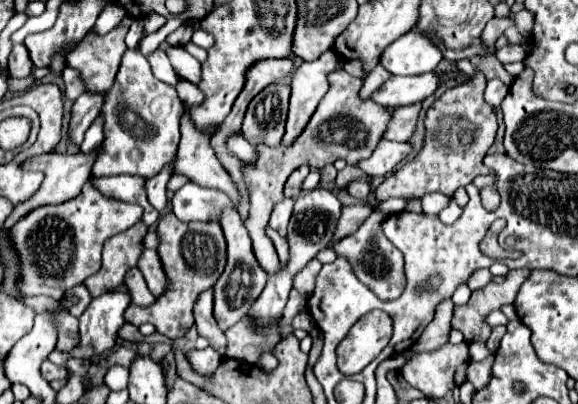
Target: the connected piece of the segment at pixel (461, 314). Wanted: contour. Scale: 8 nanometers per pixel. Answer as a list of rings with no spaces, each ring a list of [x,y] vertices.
[[[512,269],[504,283],[488,283],[484,289],[472,293],[470,301],[462,307],[454,307],[452,327],[458,329],[468,343],[486,341],[490,327],[486,325],[486,315],[494,309],[500,309],[504,303],[512,303],[524,279],[528,279],[528,269]]]

